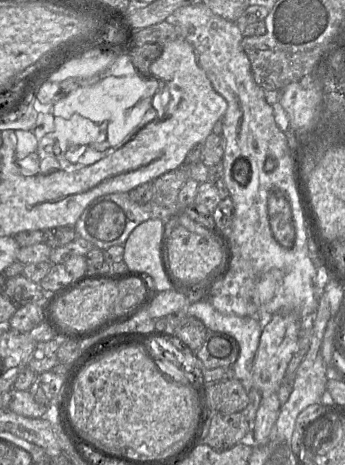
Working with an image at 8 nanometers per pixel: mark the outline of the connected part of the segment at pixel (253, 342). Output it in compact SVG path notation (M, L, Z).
M190 300L185 309L185 315L200 320L207 330L224 333L236 341L239 354L232 368L235 379L239 380L247 390L248 385L252 385L252 362L266 319L222 314L208 301L193 302Z

